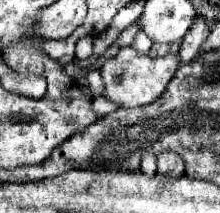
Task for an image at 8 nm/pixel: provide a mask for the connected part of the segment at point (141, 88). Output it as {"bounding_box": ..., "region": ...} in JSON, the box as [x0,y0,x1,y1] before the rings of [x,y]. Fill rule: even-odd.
{"bounding_box":[101,46,179,108],"region":[[[123,46],[119,54],[111,60],[107,60],[101,66],[101,76],[103,76],[103,96],[117,104],[119,108],[137,108],[155,102],[163,92],[169,80],[173,78],[175,70],[179,68],[179,58],[177,54],[167,54],[161,58],[151,58],[149,54],[139,54],[131,46]]]}

